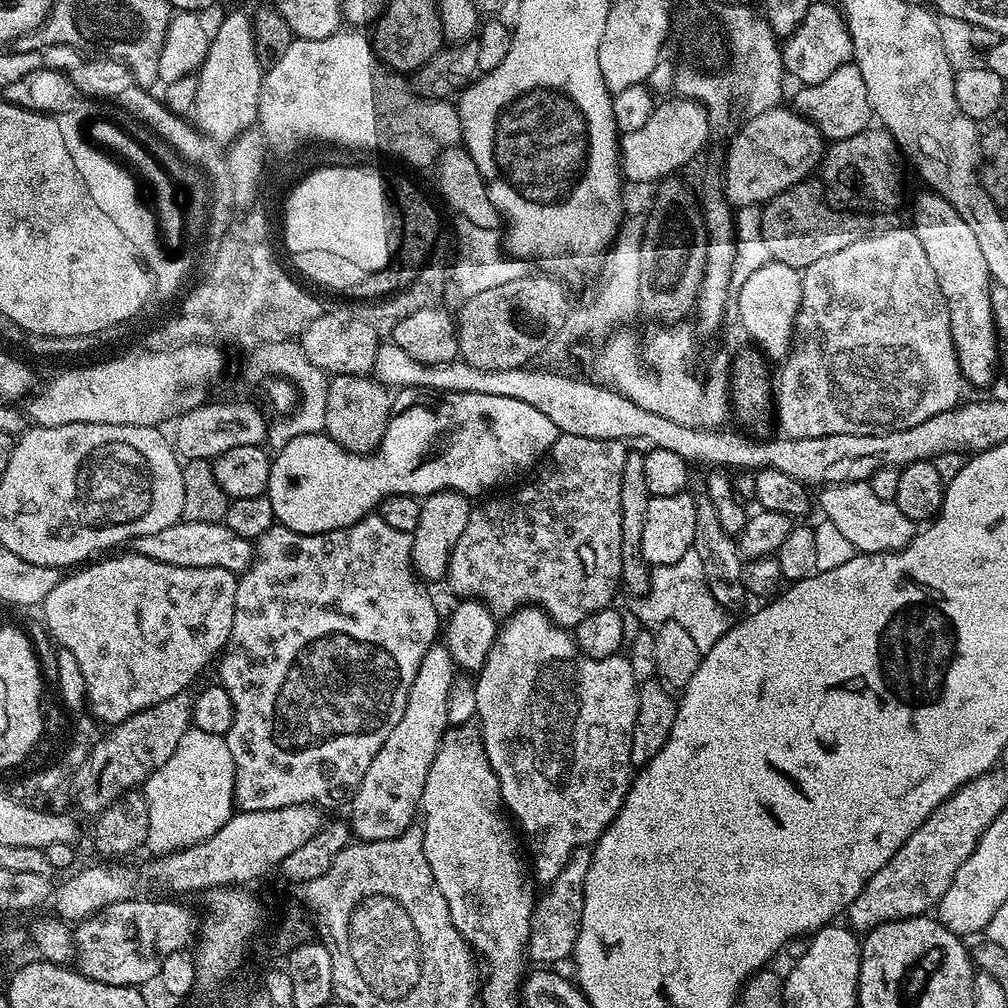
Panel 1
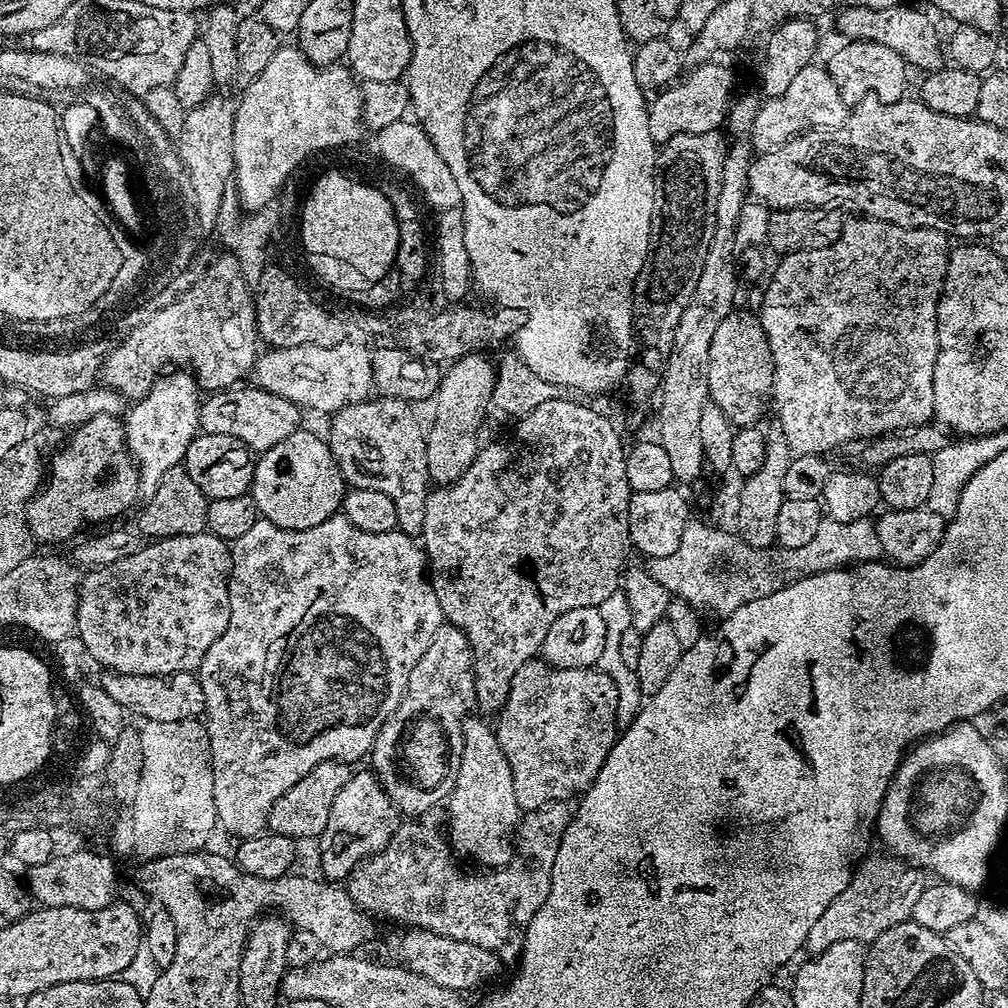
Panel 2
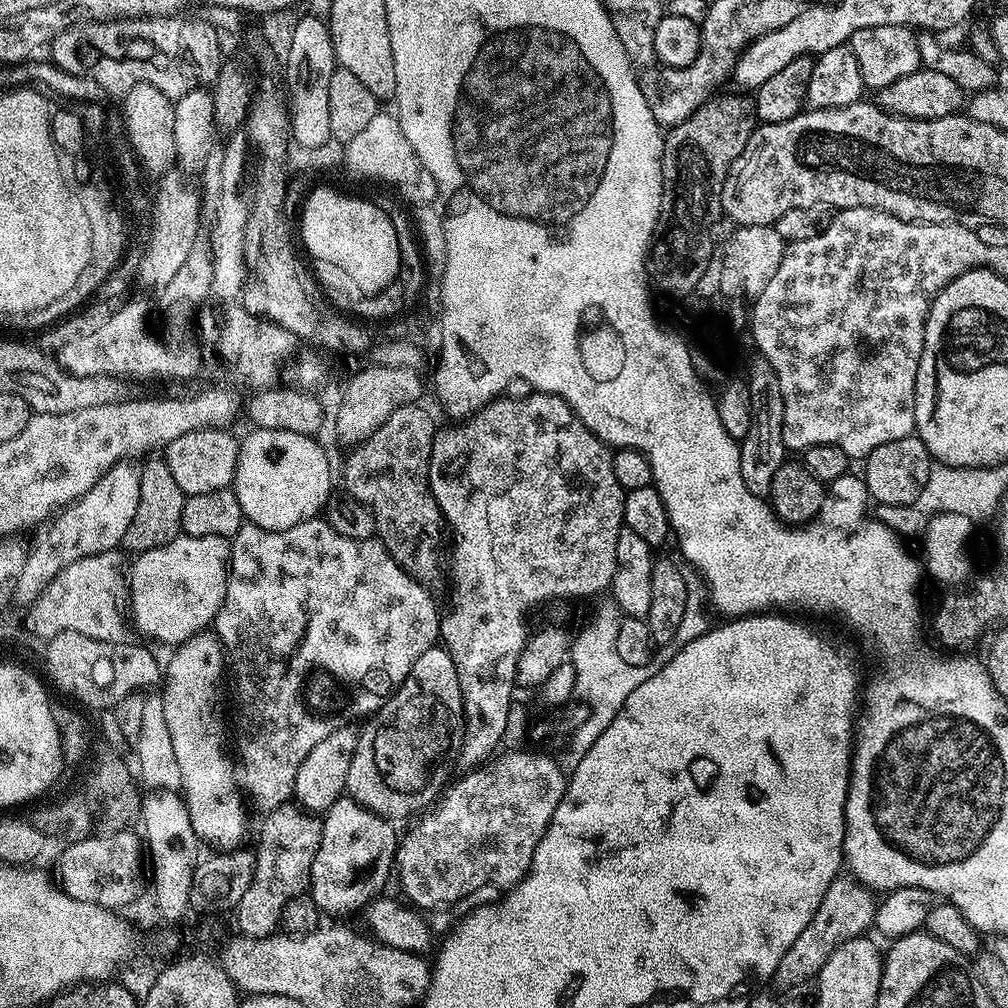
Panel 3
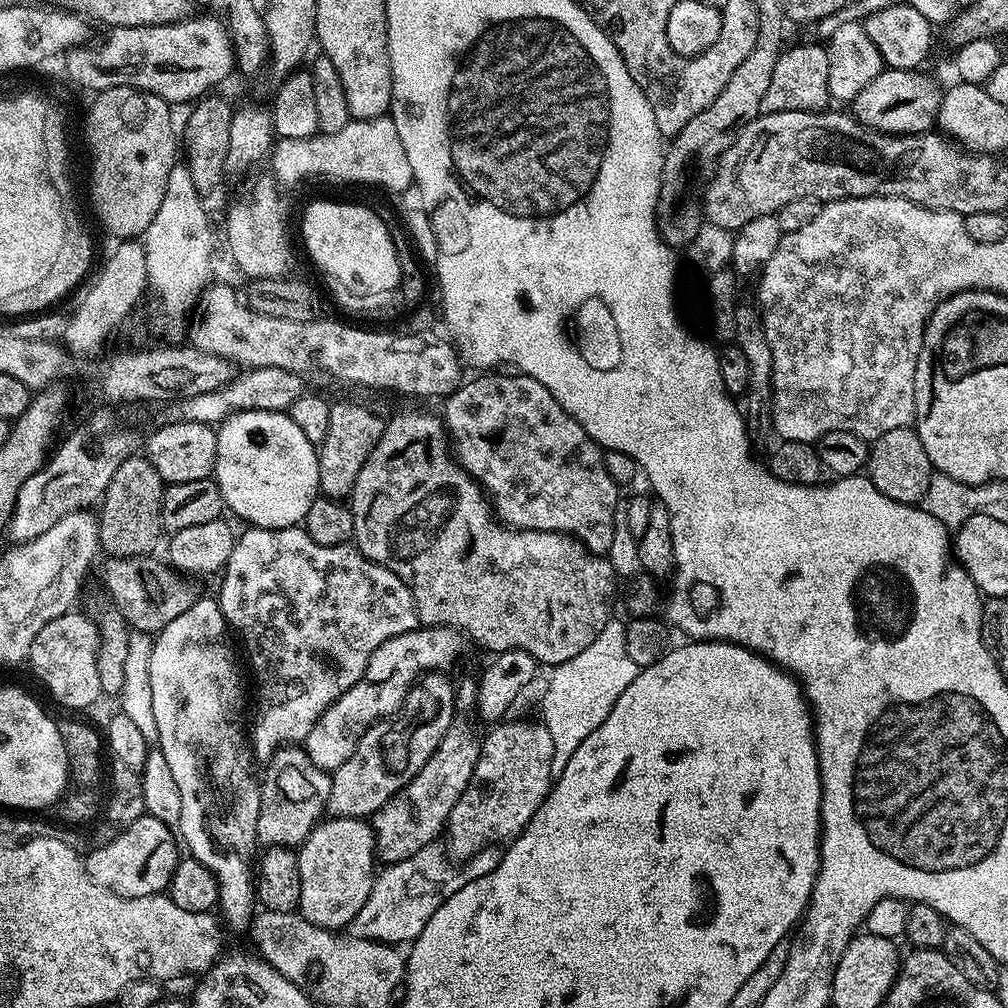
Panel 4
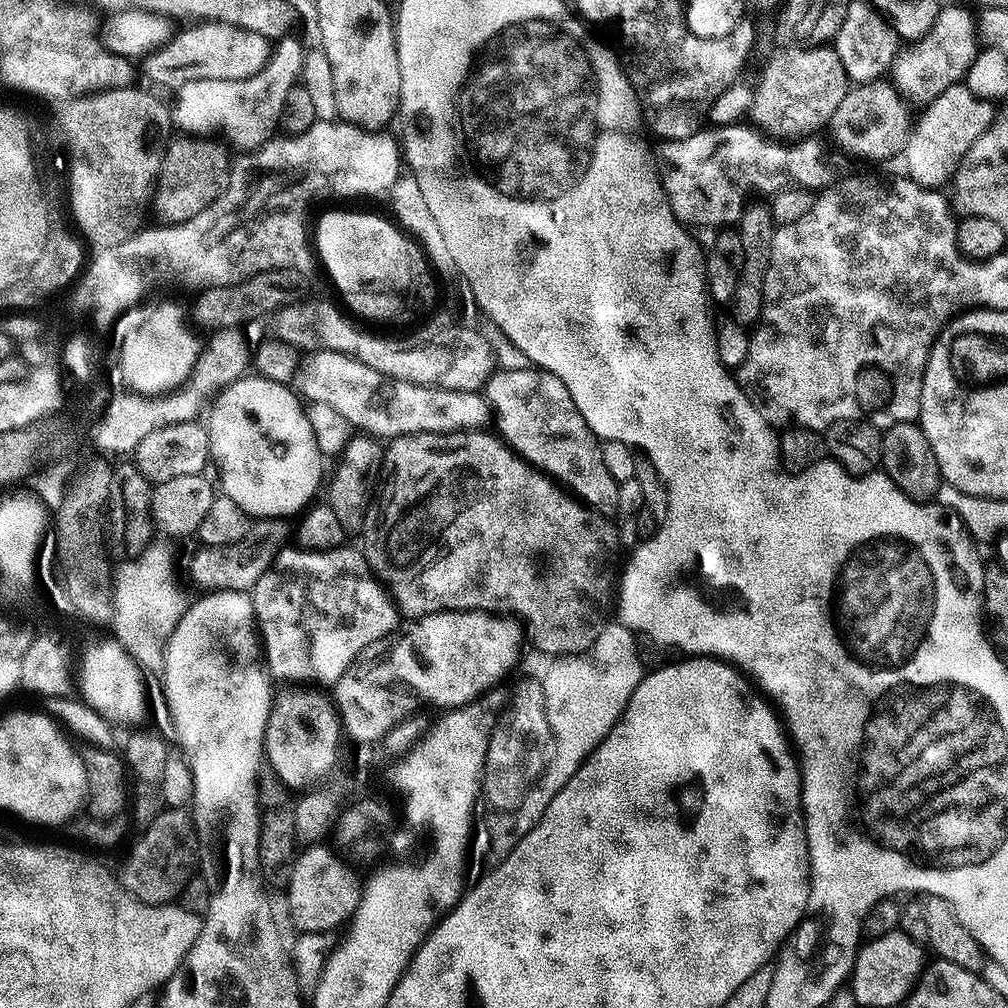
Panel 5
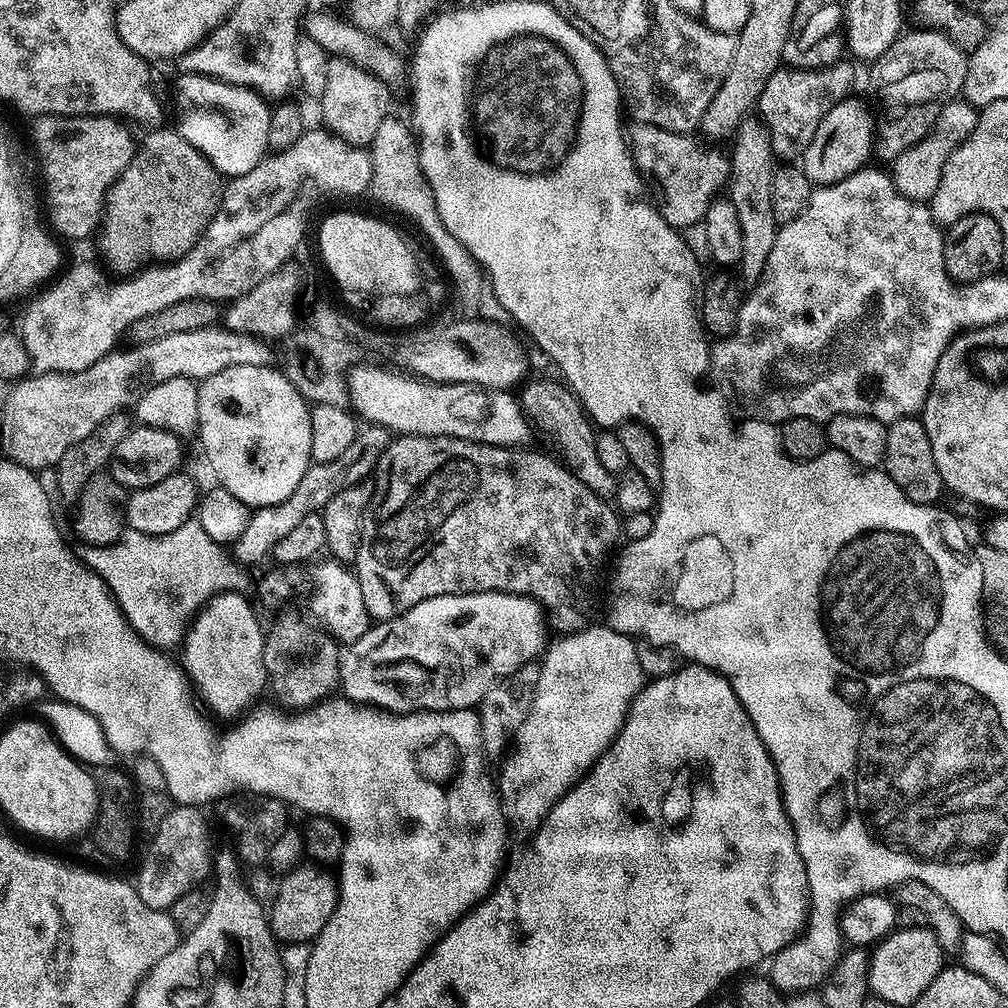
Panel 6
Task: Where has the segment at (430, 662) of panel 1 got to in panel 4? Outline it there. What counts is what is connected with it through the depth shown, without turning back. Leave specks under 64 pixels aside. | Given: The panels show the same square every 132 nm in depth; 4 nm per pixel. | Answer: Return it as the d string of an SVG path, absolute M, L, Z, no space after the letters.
M341 816L321 819L298 848L299 915L319 928L347 929L348 923L370 896L375 851L376 840L372 837L372 826L367 819Z

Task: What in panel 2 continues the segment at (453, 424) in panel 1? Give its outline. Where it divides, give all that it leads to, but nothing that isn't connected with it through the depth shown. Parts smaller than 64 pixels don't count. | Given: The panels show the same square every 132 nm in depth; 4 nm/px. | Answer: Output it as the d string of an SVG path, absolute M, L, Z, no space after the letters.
M301 430L290 434L278 446L259 453L255 465L250 495L263 519L283 528L306 530L341 511L346 491L344 475L338 470L327 443L314 433Z

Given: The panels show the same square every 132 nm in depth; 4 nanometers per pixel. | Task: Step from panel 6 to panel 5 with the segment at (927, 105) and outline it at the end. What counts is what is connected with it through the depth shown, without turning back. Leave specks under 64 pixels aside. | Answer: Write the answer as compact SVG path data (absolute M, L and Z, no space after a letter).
M941 7L932 28L920 39L905 43L897 51L890 69L890 83L905 101L912 103L913 100L917 106L923 106L938 98L938 94L951 84L961 83L967 77L977 51L978 38L974 33L973 17L971 20L960 8Z

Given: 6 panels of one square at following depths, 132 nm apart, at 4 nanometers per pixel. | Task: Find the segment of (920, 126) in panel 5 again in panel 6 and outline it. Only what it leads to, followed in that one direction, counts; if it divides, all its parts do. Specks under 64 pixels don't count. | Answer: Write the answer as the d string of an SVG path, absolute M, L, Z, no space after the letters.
M963 98L949 100L938 114L928 136L919 140L914 146L910 146L910 150L902 150L902 154L898 154L898 158L891 161L890 175L896 192L906 199L931 201L932 195L938 190L938 182L942 178L942 166L946 166L946 158L950 158L950 154L954 154L954 150L958 150L958 146L962 146L966 138L970 138L976 125L977 115L977 105L969 104Z

